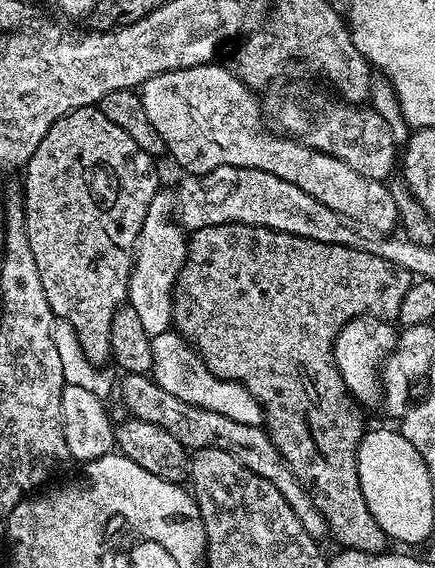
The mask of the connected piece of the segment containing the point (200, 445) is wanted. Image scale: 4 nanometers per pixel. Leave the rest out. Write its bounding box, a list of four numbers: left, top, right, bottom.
[122,374,330,541]

